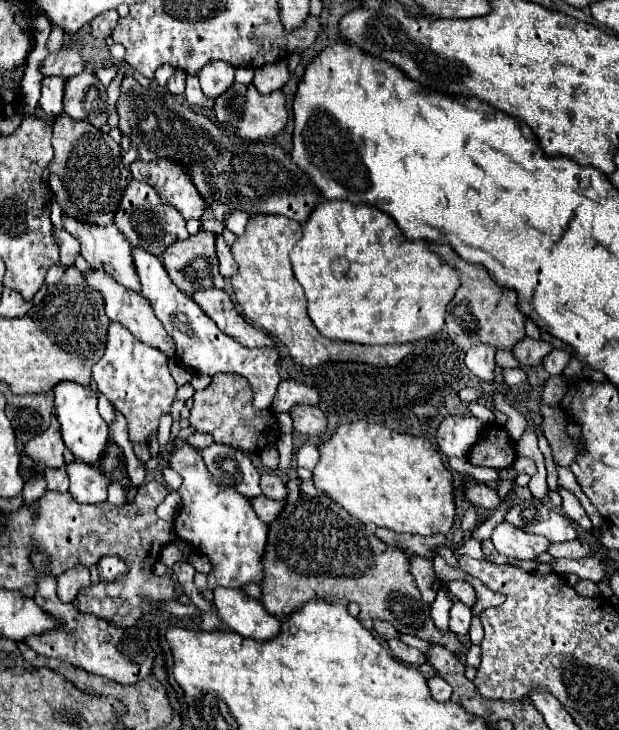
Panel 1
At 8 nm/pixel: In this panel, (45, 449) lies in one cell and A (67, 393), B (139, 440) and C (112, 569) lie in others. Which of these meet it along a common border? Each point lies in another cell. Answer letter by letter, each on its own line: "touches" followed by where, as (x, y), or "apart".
A: touches (60, 430)
B: apart
C: apart

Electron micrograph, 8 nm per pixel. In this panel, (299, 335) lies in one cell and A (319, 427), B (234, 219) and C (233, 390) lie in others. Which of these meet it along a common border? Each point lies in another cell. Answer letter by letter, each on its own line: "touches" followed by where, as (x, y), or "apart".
A: apart
B: touches (245, 227)
C: apart

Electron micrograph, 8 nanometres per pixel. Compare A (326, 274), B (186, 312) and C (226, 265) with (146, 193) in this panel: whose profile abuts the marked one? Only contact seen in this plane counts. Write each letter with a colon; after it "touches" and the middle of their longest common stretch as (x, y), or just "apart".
A: apart
B: touches (147, 251)
C: apart

